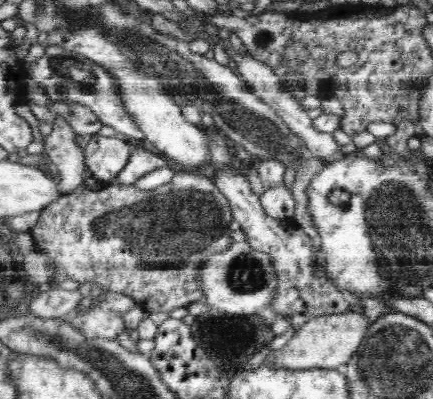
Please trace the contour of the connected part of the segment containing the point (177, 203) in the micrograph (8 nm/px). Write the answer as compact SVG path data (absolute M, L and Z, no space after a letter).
M86 170L83 181L81 181L77 189L59 196L52 204L49 204L49 207L40 211L37 223L30 230L27 238L29 242L33 243L34 248L42 249L57 263L57 283L60 284L61 281L66 279L78 281L81 285L93 282L94 285L109 288L110 292L123 294L131 298L137 304L137 307L143 308L147 313L169 313L172 310L188 307L191 303L204 299L201 289L202 280L198 277L200 268L209 257L226 251L229 245L232 245L230 225L233 220L229 200L225 197L225 194L219 191L211 177L205 177L203 173L195 173L195 170L191 170L191 173L177 172L173 179L170 179L167 183L147 191L137 189L134 185L102 184L99 181L95 181L93 177L89 177L88 170Z

